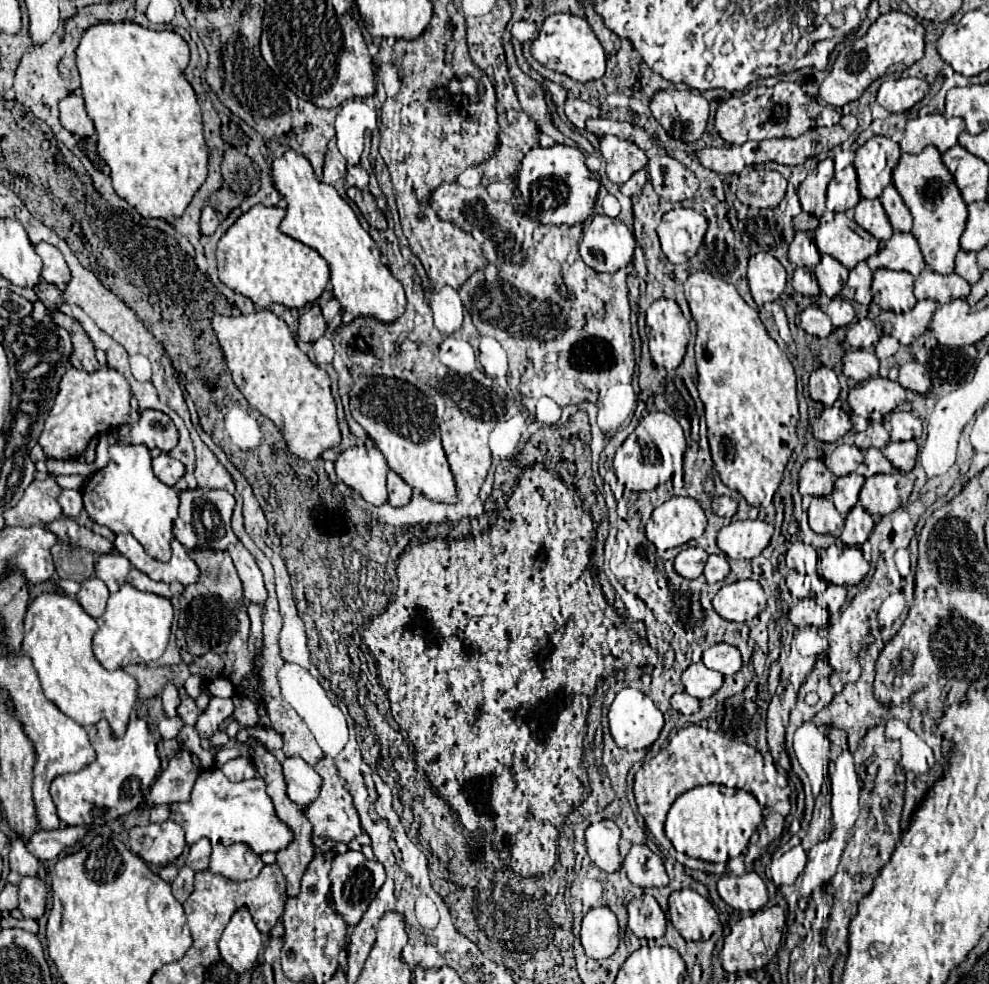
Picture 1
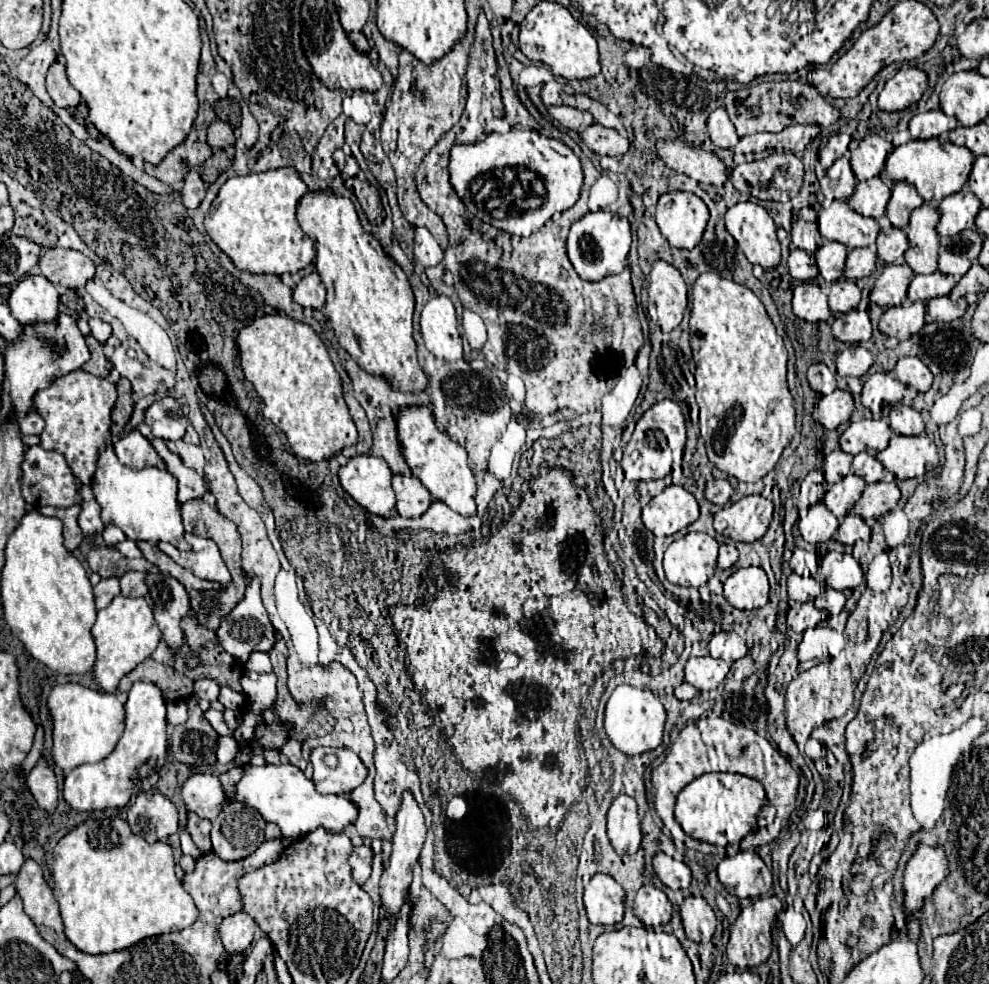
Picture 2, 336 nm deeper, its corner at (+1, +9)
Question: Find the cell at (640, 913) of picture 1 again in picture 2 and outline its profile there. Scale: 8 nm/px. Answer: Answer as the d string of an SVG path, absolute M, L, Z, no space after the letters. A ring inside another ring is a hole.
M644 884L636 894L634 914L644 922L646 928L658 928L670 922L672 904L660 888L654 884Z

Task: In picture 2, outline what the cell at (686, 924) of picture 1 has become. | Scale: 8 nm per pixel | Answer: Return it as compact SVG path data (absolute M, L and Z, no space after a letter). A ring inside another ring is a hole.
M688 896L680 908L680 916L690 940L700 944L712 940L712 934L716 930L716 914L704 898Z

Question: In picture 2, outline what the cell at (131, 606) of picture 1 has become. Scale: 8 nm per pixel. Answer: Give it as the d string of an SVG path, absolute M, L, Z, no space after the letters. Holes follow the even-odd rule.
M116 596L106 608L98 610L98 618L92 626L92 638L96 642L96 662L92 668L94 682L104 692L116 692L120 678L156 650L162 632L158 632L158 624L154 624L154 616L144 598Z

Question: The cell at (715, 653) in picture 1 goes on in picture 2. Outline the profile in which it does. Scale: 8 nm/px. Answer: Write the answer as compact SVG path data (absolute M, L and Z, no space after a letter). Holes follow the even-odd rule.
M718 632L712 636L710 644L710 656L726 660L728 664L736 662L738 658L746 656L746 642L736 632Z

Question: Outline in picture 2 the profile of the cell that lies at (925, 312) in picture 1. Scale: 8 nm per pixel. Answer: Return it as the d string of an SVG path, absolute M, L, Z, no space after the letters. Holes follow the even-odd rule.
M912 302L910 306L894 306L884 312L878 328L886 336L908 340L924 326L924 316L926 316L924 302Z

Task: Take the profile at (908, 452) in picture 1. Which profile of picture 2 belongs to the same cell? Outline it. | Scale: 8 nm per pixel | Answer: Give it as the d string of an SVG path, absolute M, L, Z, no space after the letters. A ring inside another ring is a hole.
M926 434L892 436L886 450L876 456L900 480L920 478L938 466L938 452Z

